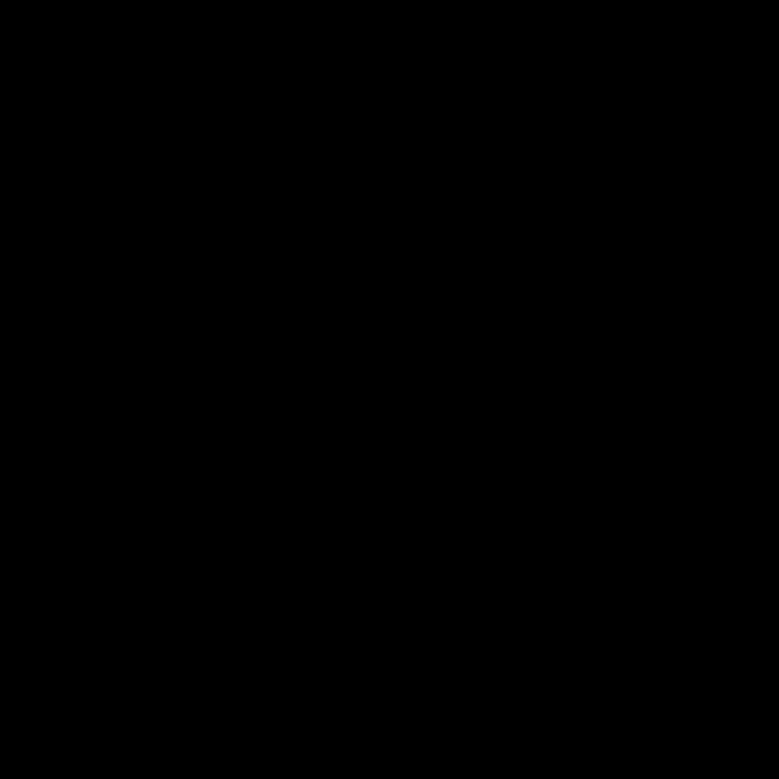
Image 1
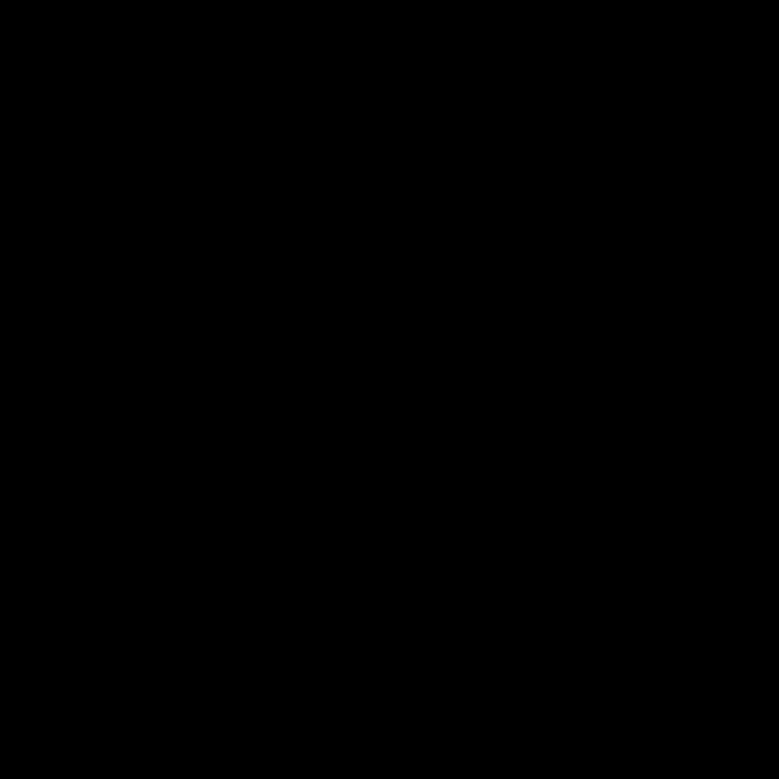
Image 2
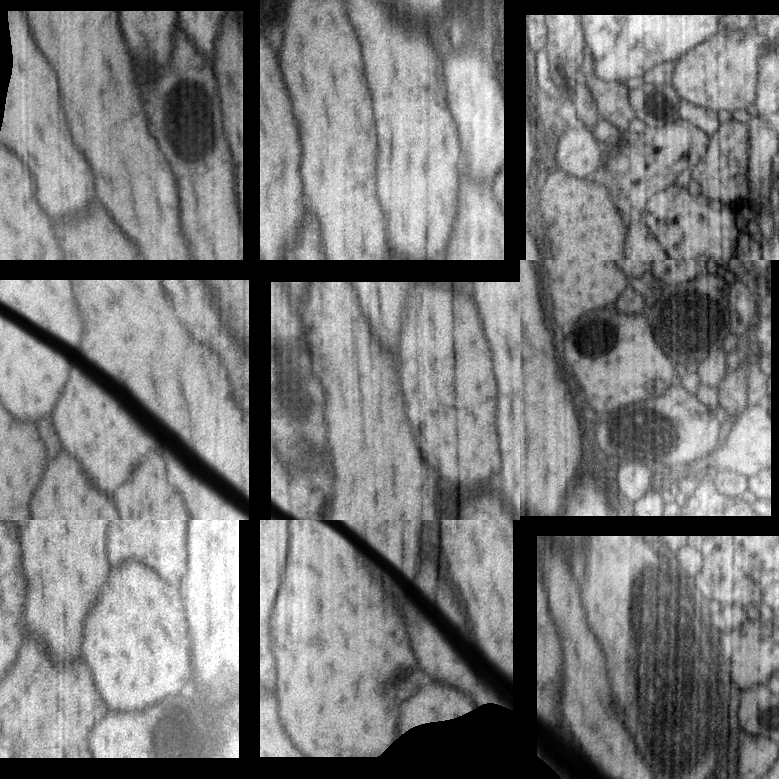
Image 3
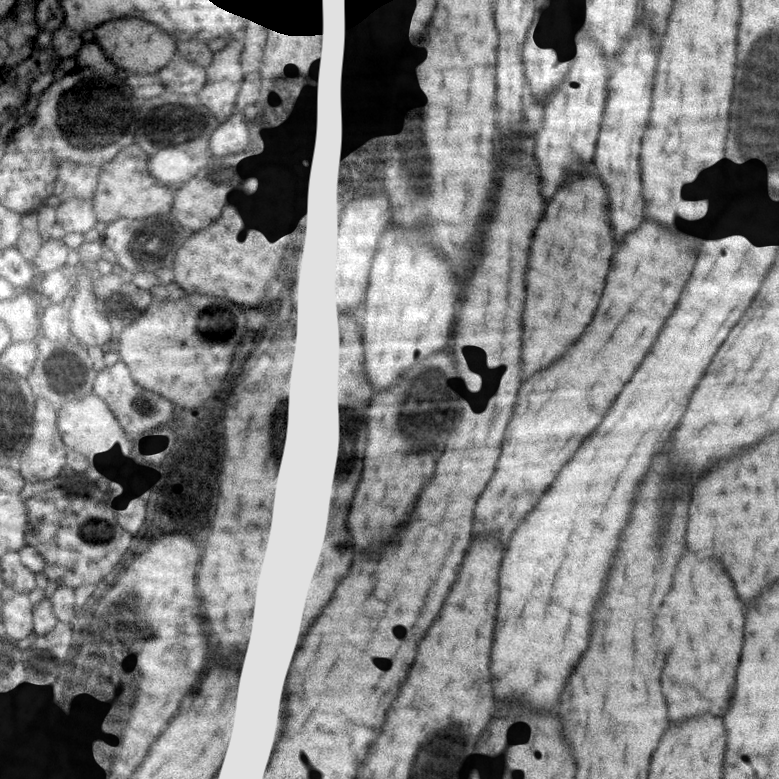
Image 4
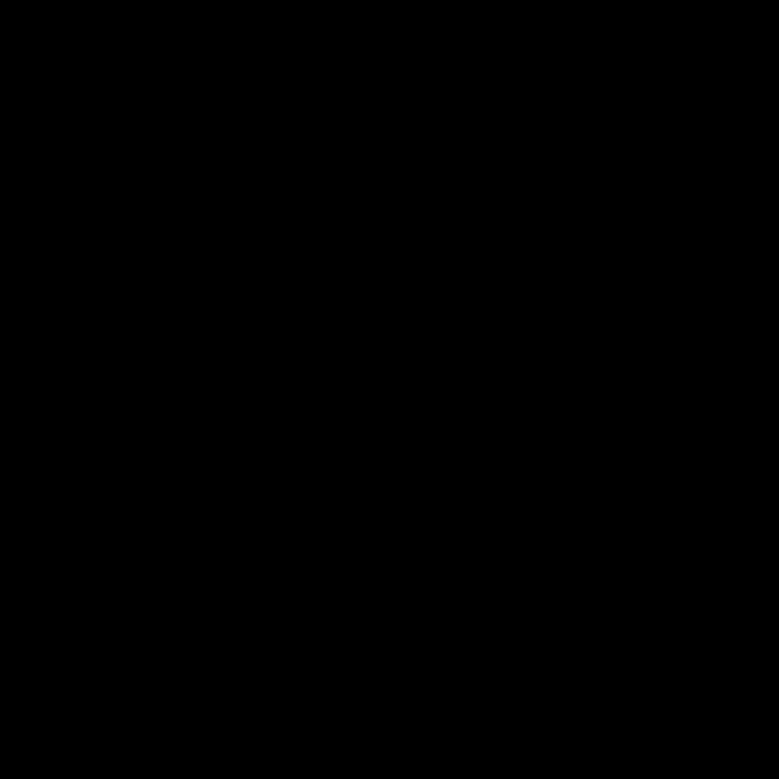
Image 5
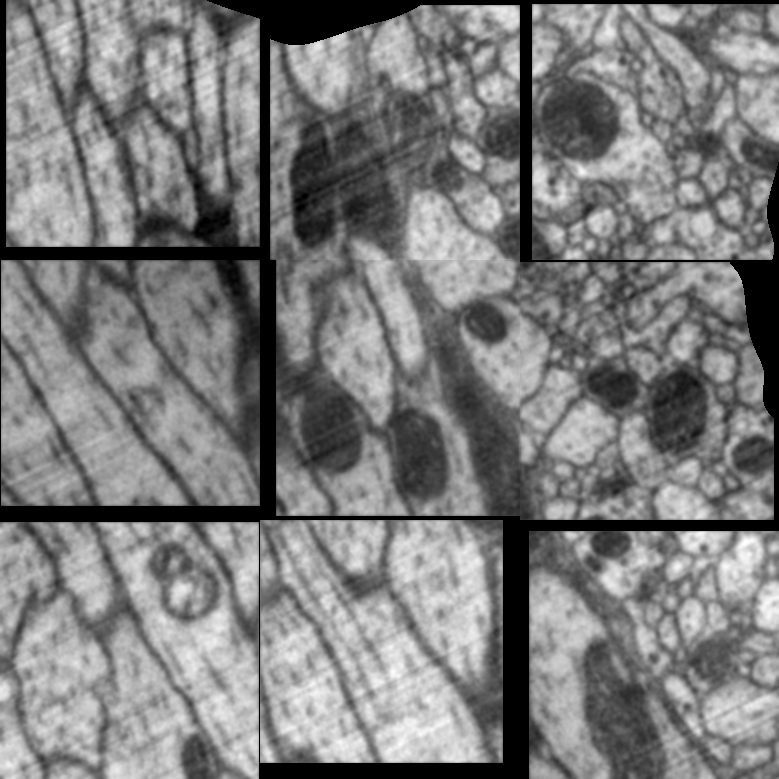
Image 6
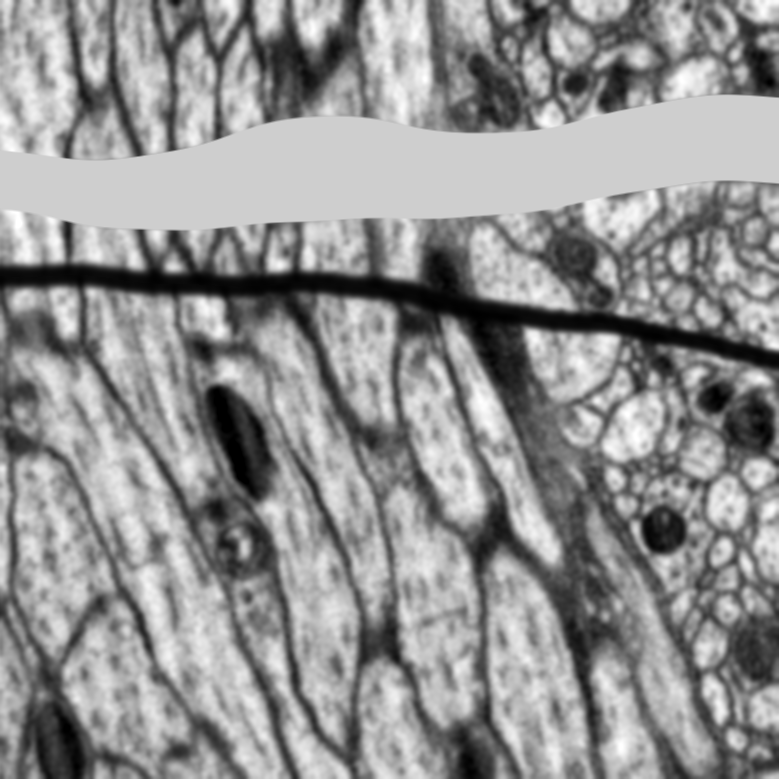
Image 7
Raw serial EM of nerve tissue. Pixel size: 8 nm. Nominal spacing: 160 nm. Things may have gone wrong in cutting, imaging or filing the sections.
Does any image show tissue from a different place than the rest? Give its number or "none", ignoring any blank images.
none

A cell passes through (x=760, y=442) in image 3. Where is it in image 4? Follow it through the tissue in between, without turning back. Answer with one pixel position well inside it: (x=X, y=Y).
(x=90, y=427)

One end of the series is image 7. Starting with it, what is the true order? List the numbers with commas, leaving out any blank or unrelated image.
7, 6, 4, 3

